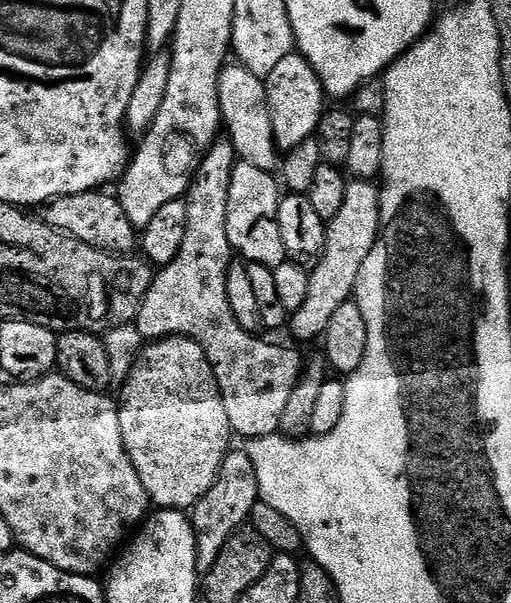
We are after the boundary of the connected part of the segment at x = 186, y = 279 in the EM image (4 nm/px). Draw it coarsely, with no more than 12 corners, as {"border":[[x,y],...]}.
{"border":[[216,141],[186,192],[177,256],[153,274],[141,340],[206,353],[244,441],[277,434],[304,359],[226,301],[230,173]]}

